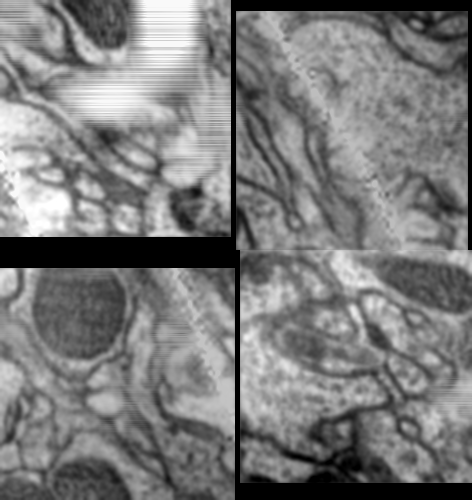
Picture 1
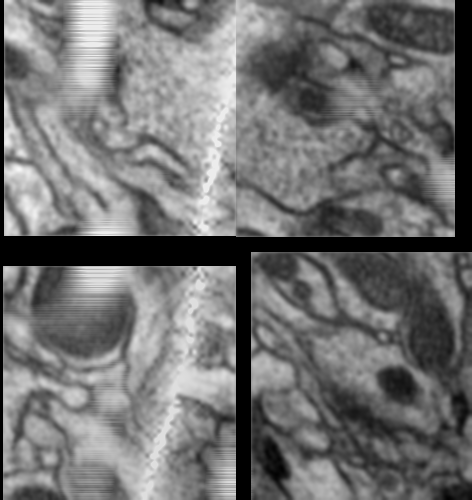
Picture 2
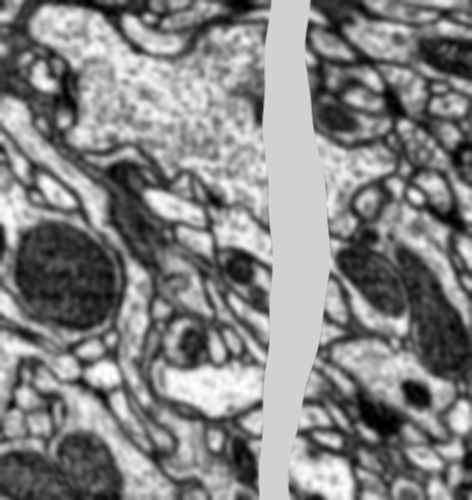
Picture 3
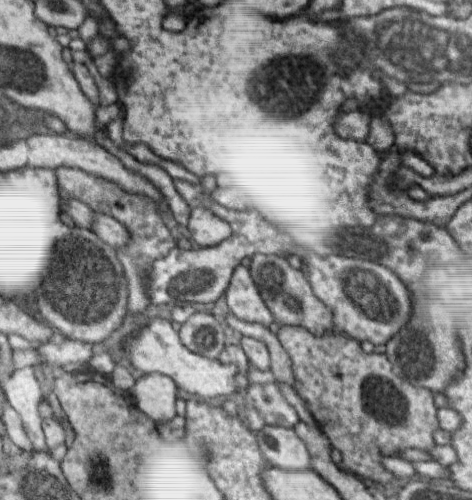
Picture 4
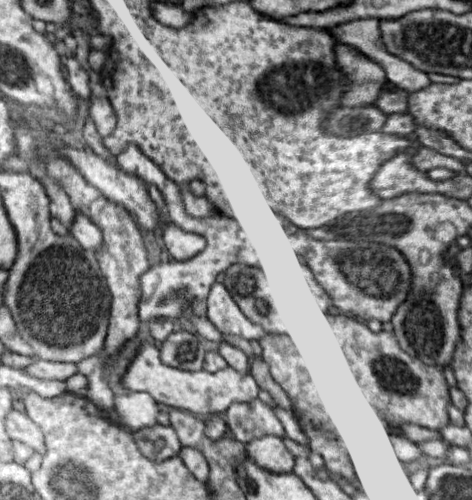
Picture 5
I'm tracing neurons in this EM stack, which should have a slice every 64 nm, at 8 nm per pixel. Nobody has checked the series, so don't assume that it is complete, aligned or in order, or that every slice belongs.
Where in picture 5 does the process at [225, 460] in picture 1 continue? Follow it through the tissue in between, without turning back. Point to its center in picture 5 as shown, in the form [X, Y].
[216, 428]

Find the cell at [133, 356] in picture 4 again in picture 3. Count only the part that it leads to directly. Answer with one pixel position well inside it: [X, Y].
[235, 388]

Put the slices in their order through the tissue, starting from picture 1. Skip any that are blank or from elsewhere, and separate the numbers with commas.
1, 3, 2, 5, 4

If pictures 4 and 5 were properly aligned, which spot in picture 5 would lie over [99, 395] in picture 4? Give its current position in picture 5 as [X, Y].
[75, 412]

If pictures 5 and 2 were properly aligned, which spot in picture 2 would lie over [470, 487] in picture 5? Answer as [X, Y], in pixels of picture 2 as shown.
[465, 495]

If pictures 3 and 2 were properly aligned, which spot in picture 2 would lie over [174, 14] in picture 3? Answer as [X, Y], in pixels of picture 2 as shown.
[212, 1]

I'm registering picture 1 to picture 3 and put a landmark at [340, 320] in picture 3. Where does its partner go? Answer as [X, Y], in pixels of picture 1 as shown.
[61, 57]

